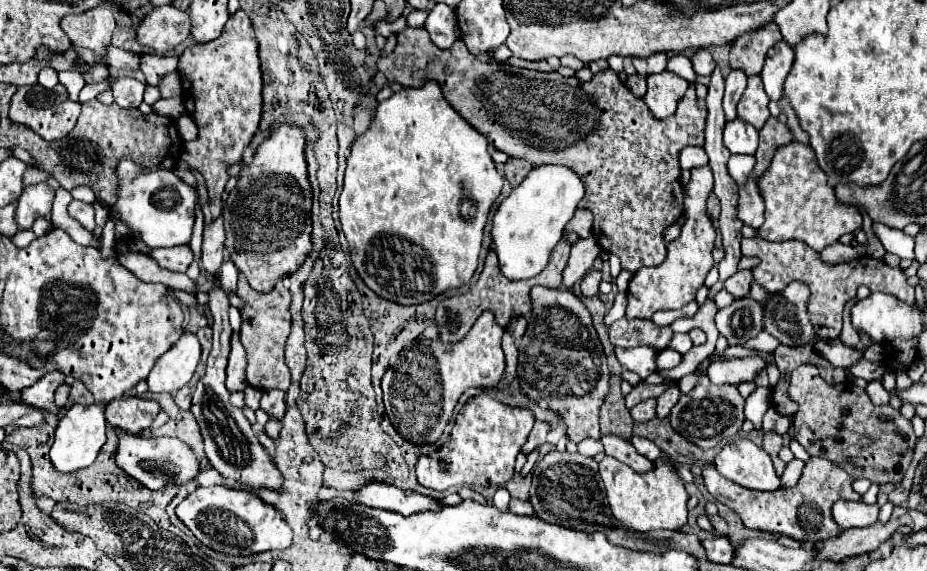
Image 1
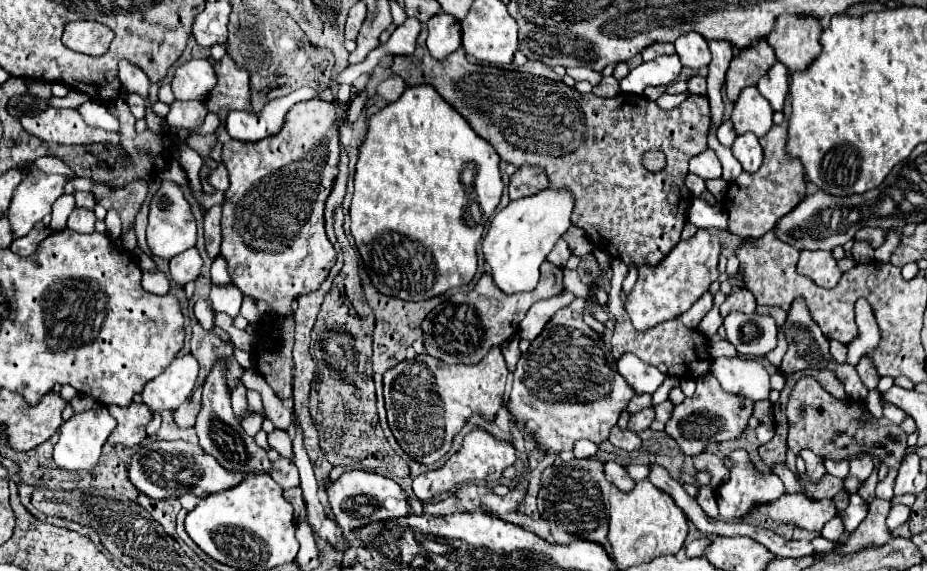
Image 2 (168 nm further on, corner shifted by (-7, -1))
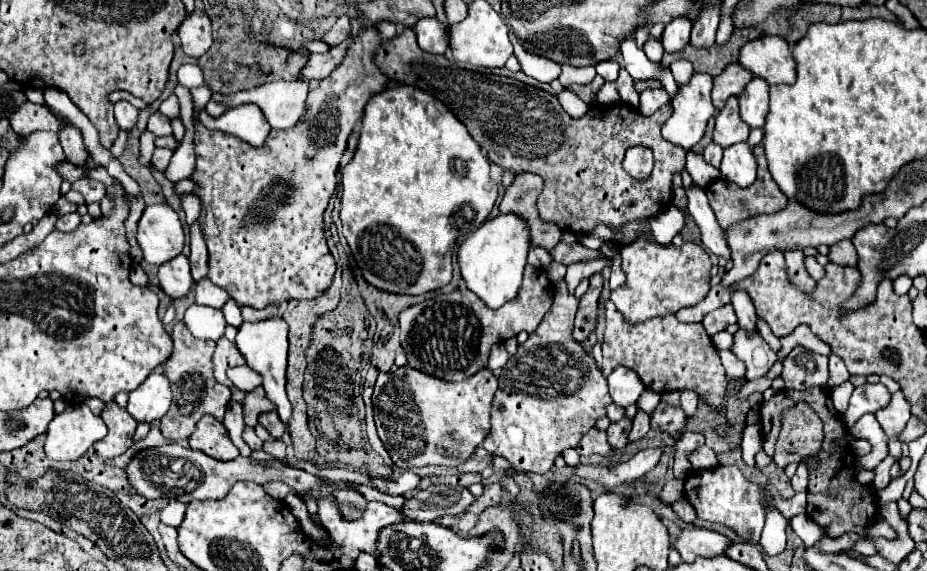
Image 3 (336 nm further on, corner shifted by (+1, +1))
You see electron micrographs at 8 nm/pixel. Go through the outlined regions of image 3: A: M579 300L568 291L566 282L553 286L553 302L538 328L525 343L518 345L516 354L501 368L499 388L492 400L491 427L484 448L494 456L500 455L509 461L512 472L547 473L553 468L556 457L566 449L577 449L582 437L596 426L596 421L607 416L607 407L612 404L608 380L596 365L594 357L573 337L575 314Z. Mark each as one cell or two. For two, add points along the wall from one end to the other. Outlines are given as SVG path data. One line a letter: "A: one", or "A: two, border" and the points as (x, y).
A: one

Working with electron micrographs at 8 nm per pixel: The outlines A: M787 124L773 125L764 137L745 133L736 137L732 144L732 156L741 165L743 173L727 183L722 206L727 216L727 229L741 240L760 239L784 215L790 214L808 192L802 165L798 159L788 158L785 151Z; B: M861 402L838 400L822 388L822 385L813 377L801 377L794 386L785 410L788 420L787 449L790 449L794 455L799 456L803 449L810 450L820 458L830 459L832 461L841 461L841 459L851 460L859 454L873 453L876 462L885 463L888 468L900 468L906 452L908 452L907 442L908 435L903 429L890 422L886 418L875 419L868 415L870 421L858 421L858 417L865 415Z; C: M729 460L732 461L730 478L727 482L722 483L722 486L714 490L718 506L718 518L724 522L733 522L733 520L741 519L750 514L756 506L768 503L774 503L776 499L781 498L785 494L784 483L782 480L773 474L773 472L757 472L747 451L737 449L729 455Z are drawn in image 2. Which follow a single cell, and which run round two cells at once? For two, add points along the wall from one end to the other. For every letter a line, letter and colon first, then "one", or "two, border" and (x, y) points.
A: two, border (759, 138), (762, 162), (757, 170), (743, 172)
B: one
C: one

